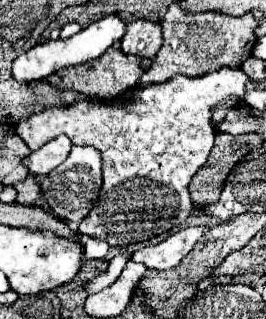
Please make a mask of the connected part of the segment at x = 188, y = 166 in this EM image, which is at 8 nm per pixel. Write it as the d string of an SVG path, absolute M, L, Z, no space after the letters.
M222 68L204 76L174 76L162 84L134 86L114 100L80 100L66 108L48 108L22 120L16 126L18 136L28 144L30 150L38 150L48 140L66 134L76 146L94 146L102 156L102 190L96 206L80 222L80 234L90 238L106 240L108 246L126 246L136 242L152 240L174 226L182 224L192 212L192 200L188 194L188 184L192 176L206 164L208 154L214 146L214 124L212 106L228 100L242 98L250 78L242 70Z

